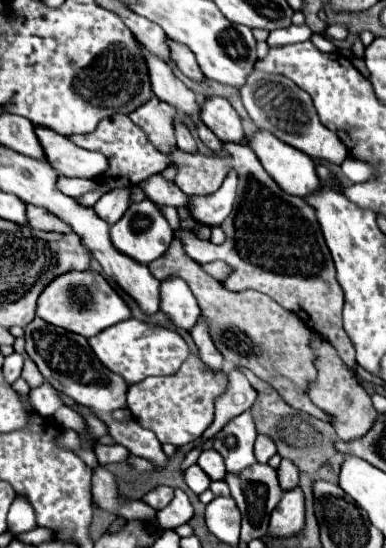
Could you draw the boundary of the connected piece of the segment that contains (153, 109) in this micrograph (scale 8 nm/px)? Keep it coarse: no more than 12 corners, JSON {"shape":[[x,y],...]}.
{"shape":[[157,97],[129,113],[165,155],[177,149],[177,111]]}

